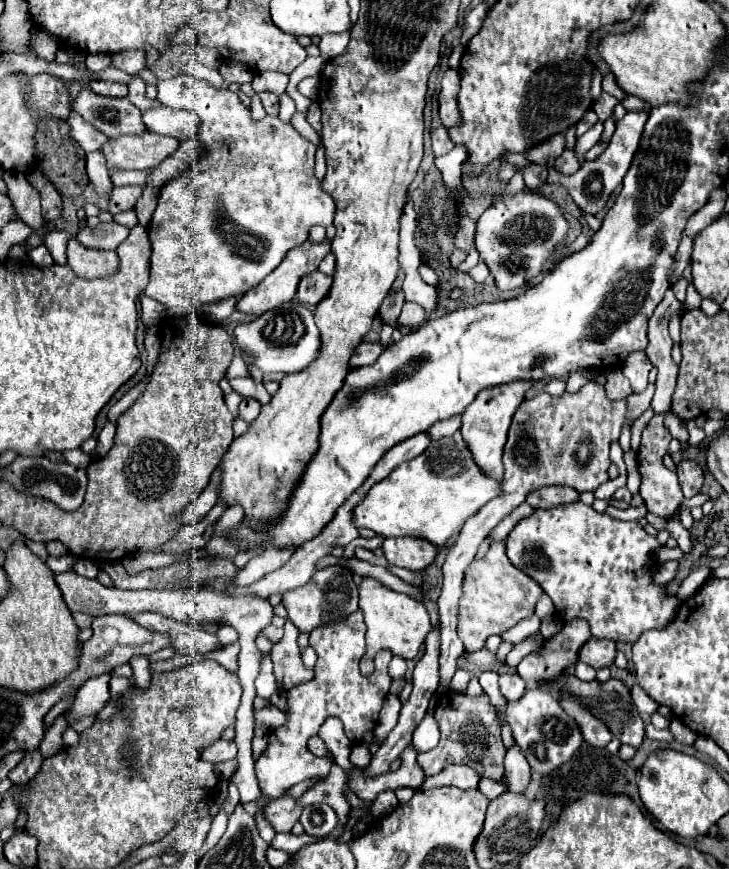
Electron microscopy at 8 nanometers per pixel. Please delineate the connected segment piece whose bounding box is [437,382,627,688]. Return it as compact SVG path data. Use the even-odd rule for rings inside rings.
M589 382L579 392L555 398L547 392L537 394L531 400L525 400L511 422L507 444L503 450L503 496L485 504L479 514L467 520L459 542L449 550L447 560L443 564L443 588L437 600L439 608L439 624L441 624L441 656L439 656L439 676L441 686L449 688L449 682L457 670L457 658L465 652L459 636L457 636L457 602L461 598L461 584L463 584L463 570L475 558L475 552L481 540L505 518L509 516L519 504L525 502L525 496L533 492L533 488L543 486L571 486L577 492L595 490L603 482L609 480L607 468L609 460L609 446L613 440L619 438L621 426L627 414L627 400L611 402L605 396L605 388L601 384Z

